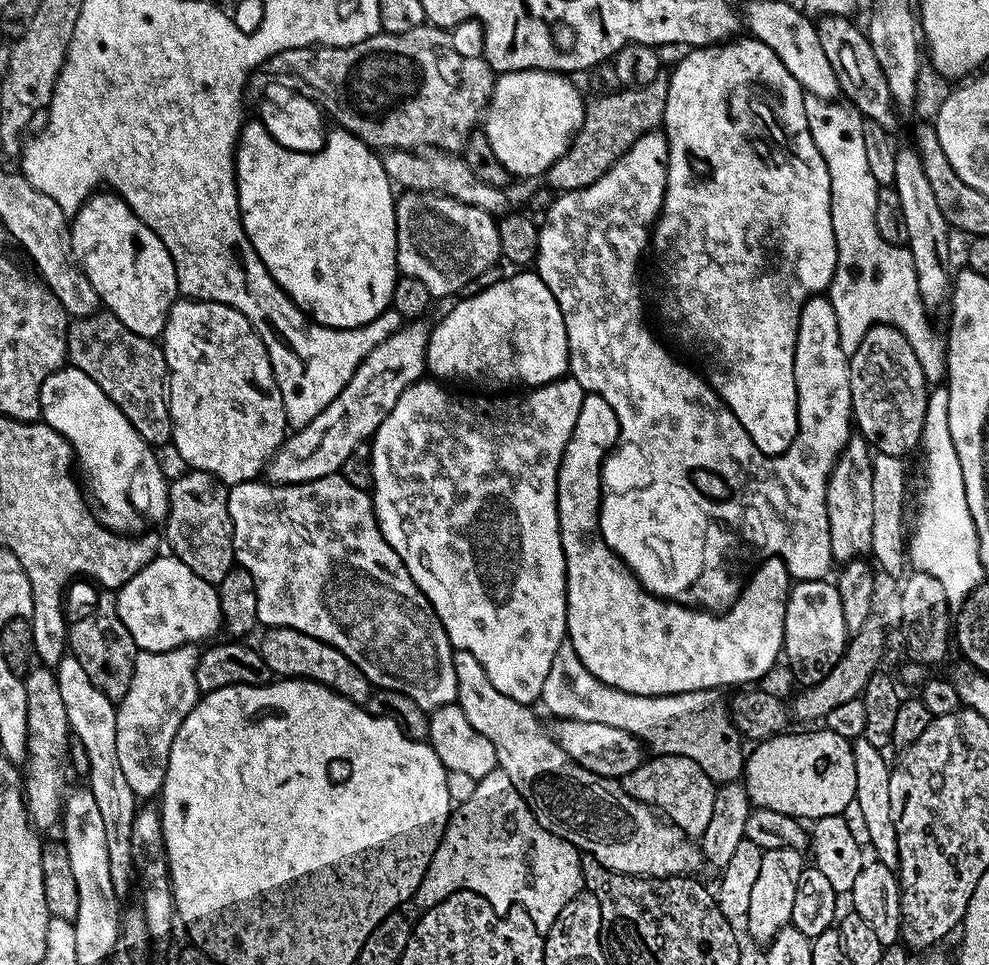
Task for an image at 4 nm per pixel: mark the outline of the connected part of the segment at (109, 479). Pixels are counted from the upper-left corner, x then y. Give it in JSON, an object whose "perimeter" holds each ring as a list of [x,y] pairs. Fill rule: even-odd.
{"perimeter":[[[65,366],[52,373],[44,384],[40,394],[40,410],[43,423],[50,425],[62,438],[66,438],[72,446],[75,463],[84,471],[88,479],[87,491],[92,491],[91,499],[104,507],[104,513],[99,513],[98,519],[105,528],[121,534],[140,534],[149,526],[159,525],[168,514],[168,485],[164,480],[164,472],[160,469],[160,460],[155,456],[153,445],[146,443],[142,434],[130,426],[126,414],[106,394],[102,394],[102,386],[94,382],[94,378],[82,374],[82,370]]]}

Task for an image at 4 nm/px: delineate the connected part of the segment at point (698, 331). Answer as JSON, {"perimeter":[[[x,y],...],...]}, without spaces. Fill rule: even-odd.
{"perimeter":[[[736,38],[731,42],[722,44],[712,44],[709,48],[694,48],[685,51],[685,56],[677,62],[672,76],[669,75],[667,77],[668,97],[666,98],[666,110],[664,111],[662,128],[668,138],[668,177],[666,178],[666,190],[664,191],[664,211],[661,212],[660,219],[656,221],[656,226],[650,233],[650,260],[652,256],[653,272],[652,296],[656,299],[656,316],[660,319],[661,326],[678,343],[700,344],[701,350],[708,352],[708,368],[712,371],[710,374],[707,373],[706,379],[708,383],[715,388],[716,395],[720,397],[720,402],[732,411],[734,418],[742,426],[742,430],[746,430],[746,434],[750,434],[754,446],[758,446],[758,450],[762,450],[762,454],[773,457],[782,455],[789,448],[800,429],[798,426],[798,390],[796,389],[796,379],[794,378],[794,354],[796,353],[796,343],[798,342],[800,319],[802,318],[802,310],[804,309],[805,302],[814,296],[827,293],[828,289],[832,287],[832,279],[836,273],[836,263],[838,262],[838,250],[836,249],[834,222],[832,221],[830,174],[826,170],[826,162],[822,158],[818,146],[814,146],[814,138],[810,134],[810,126],[806,122],[806,106],[804,105],[806,93],[800,87],[800,83],[794,78],[794,74],[790,74],[790,70],[786,70],[786,66],[782,66],[782,58],[778,58],[778,54],[774,54],[774,50],[770,50],[770,46],[766,46],[761,40],[753,40],[751,38],[740,39]]]}

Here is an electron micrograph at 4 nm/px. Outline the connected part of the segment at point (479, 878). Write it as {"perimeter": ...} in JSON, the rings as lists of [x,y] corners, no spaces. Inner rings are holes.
{"perimeter":[[[507,778],[496,779],[478,780],[474,798],[459,805],[448,817],[444,836],[436,845],[430,858],[430,866],[424,871],[414,904],[417,904],[420,910],[427,910],[438,906],[438,902],[455,892],[476,892],[495,904],[501,902],[500,900],[509,900],[509,905],[524,908],[530,914],[536,929],[542,934],[547,934],[550,926],[554,926],[554,918],[562,914],[562,906],[566,906],[566,902],[570,902],[570,898],[574,898],[584,888],[580,869],[581,853],[570,842],[550,834],[550,830],[543,828],[532,812],[516,812],[518,797],[514,790],[514,782]]]}

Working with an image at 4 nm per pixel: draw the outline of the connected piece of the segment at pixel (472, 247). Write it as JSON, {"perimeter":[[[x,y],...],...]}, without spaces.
{"perimeter":[[[404,190],[396,196],[396,241],[399,275],[418,278],[433,298],[455,297],[459,288],[502,260],[497,221],[490,213],[433,192]]]}

